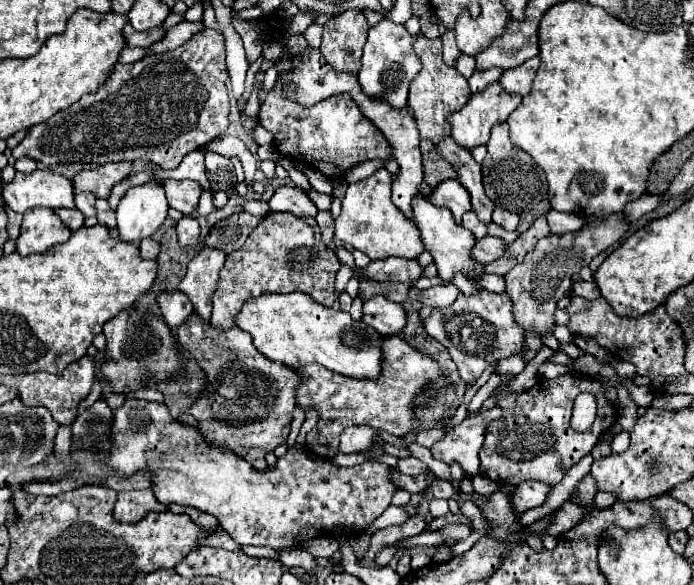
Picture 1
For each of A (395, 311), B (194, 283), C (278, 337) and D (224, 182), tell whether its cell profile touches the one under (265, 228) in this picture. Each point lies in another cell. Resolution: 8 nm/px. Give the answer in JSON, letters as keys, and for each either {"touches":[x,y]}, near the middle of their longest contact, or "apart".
{"A":"apart","B":{"touches":[216,288]},"C":{"touches":[281,293]},"D":"apart"}

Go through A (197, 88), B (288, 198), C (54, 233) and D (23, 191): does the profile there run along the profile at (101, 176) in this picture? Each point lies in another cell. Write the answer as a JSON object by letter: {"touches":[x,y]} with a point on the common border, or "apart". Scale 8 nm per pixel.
{"A":{"touches":[115,161]},"B":"apart","C":"apart","D":{"touches":[72,186]}}

